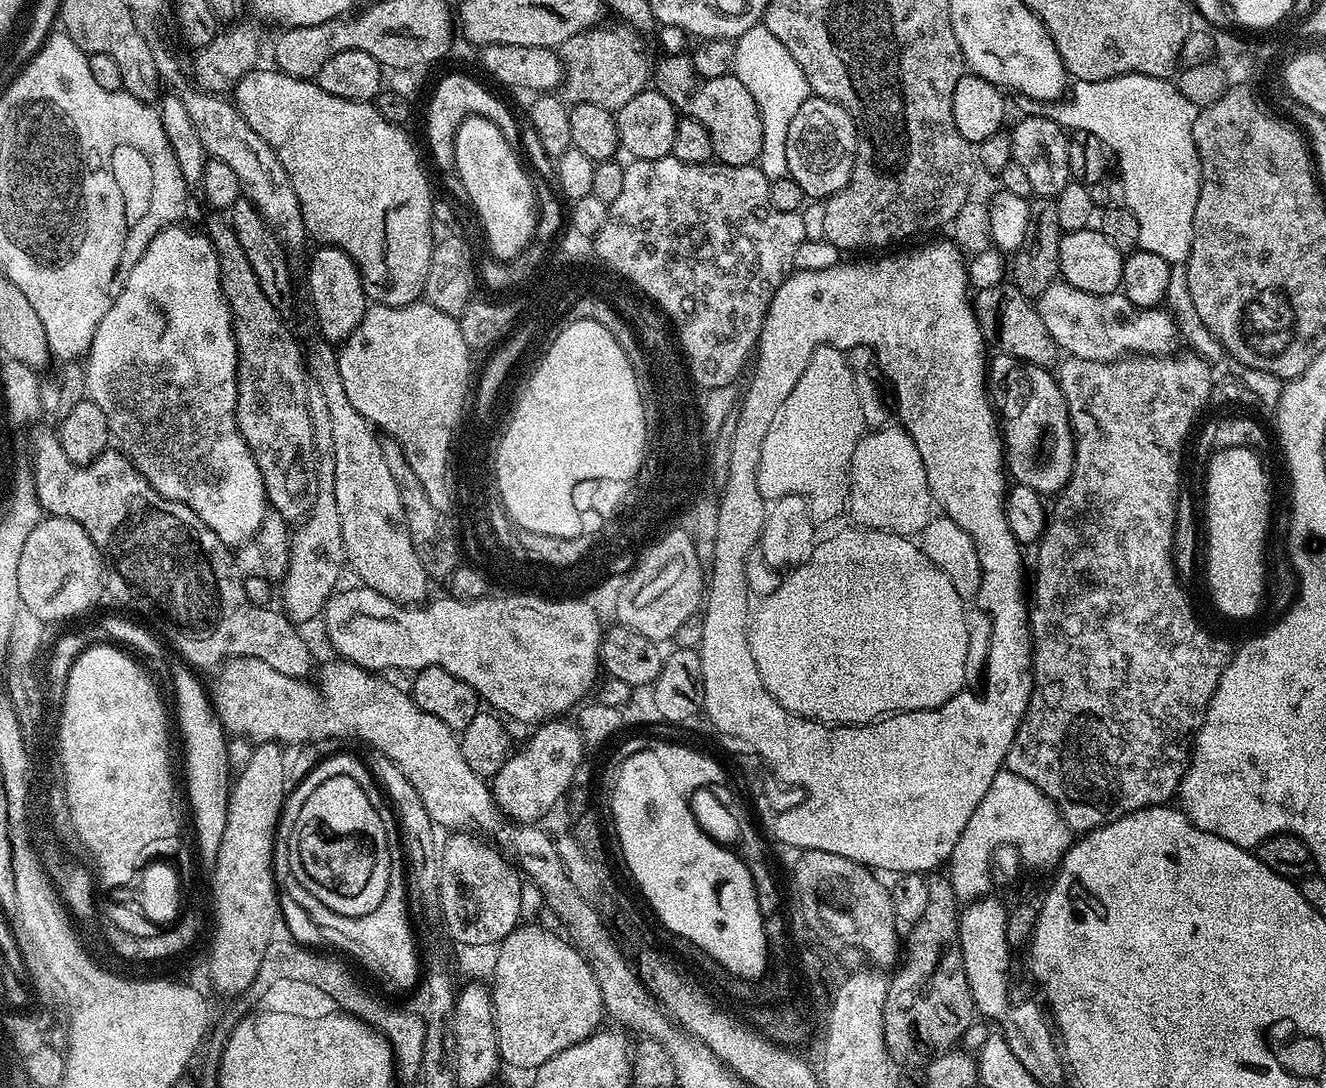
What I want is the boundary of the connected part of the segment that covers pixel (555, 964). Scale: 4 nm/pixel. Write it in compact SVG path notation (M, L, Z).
M528 922L517 926L505 939L507 944L496 968L496 987L490 990L496 1019L496 1044L500 1048L500 1059L507 1067L509 1064L512 1068L535 1070L554 1058L554 1054L593 1036L605 1023L602 990L598 990L598 978L594 978L594 970L585 962L583 954L563 935L555 936L539 928L536 922Z

